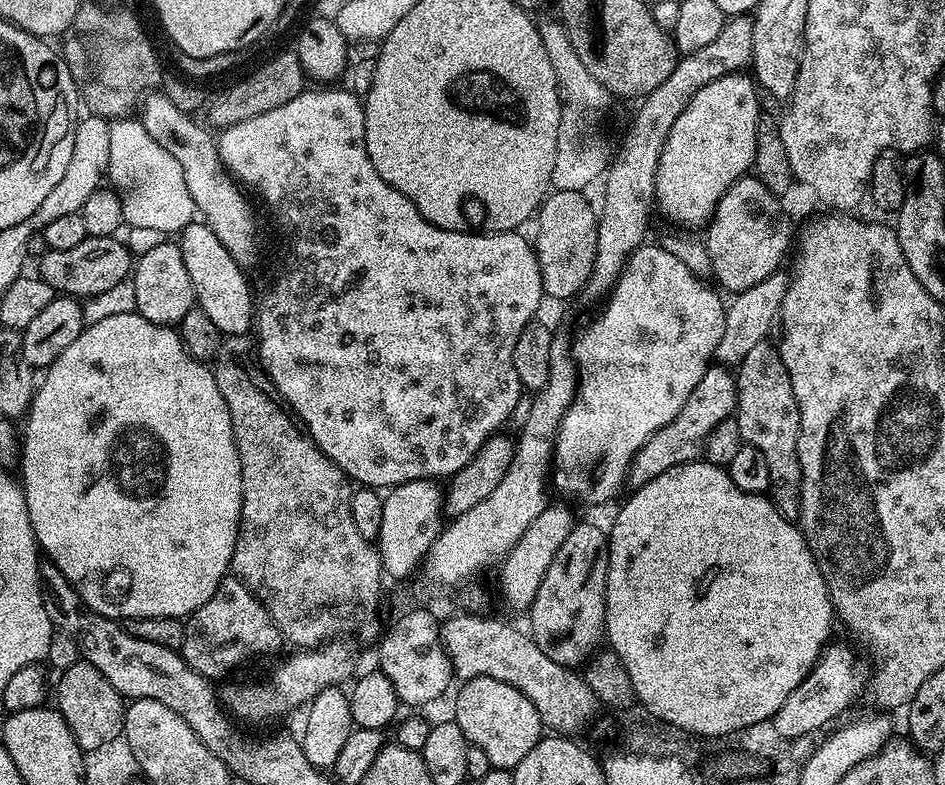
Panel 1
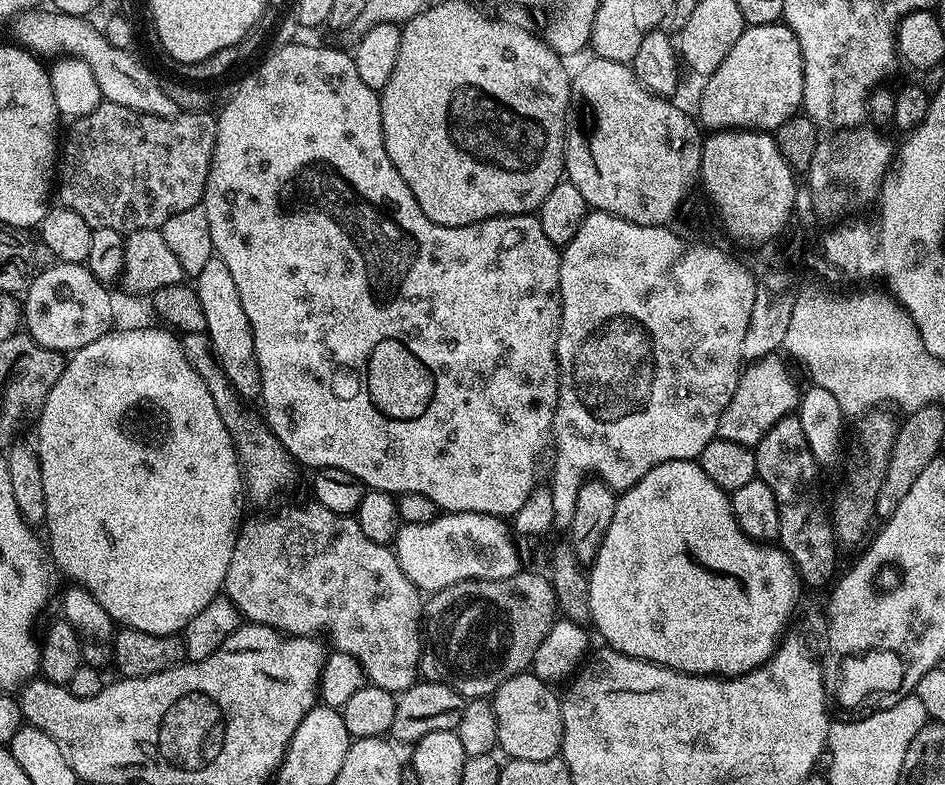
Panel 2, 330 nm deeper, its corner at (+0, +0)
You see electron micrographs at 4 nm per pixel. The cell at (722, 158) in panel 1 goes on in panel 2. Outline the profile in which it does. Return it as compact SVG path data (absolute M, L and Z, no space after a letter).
M783 22L745 27L742 38L738 38L738 42L734 42L730 54L726 54L726 58L722 58L722 66L718 66L718 70L714 70L714 74L707 77L703 84L704 93L700 96L700 116L698 115L698 120L705 129L707 129L706 127L708 127L708 130L775 130L780 128L782 122L786 122L791 116L795 116L801 111L804 103L804 58L798 44L798 38Z

